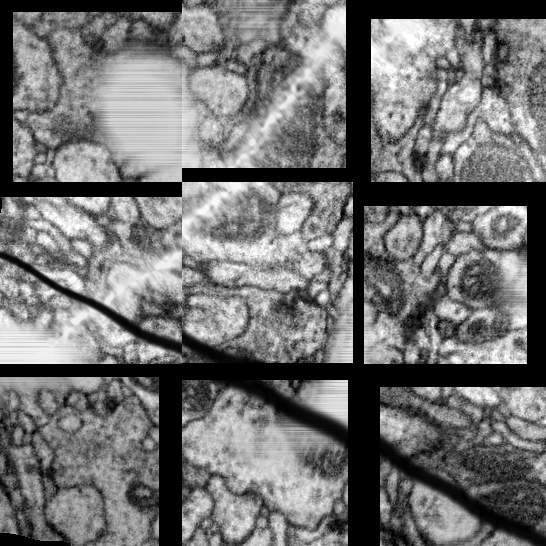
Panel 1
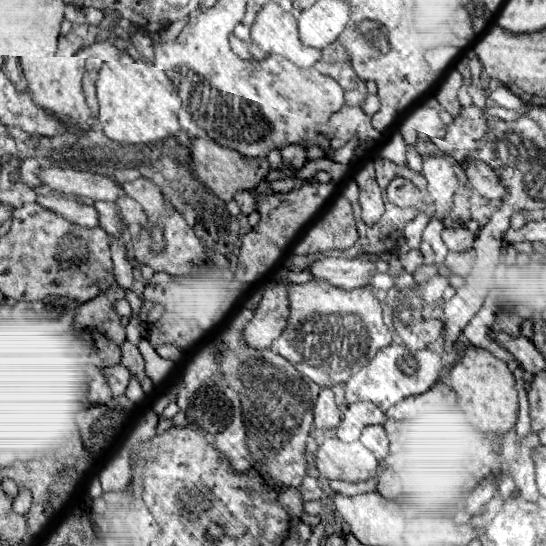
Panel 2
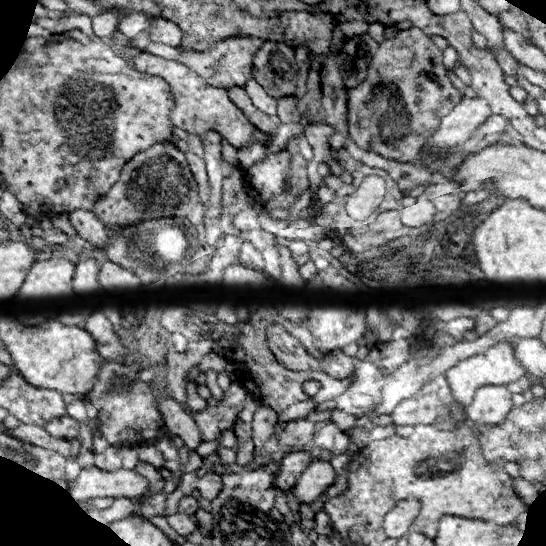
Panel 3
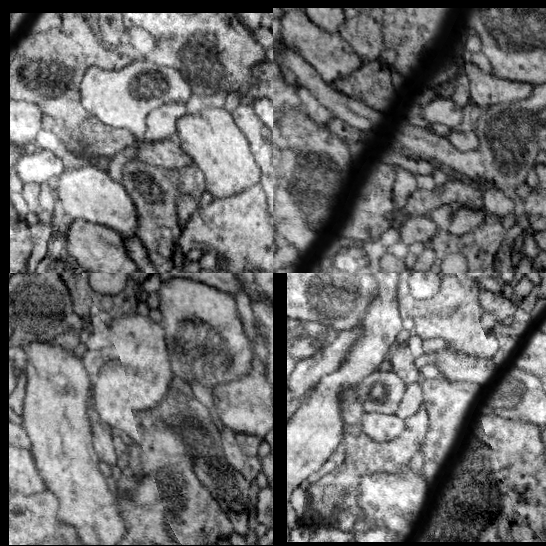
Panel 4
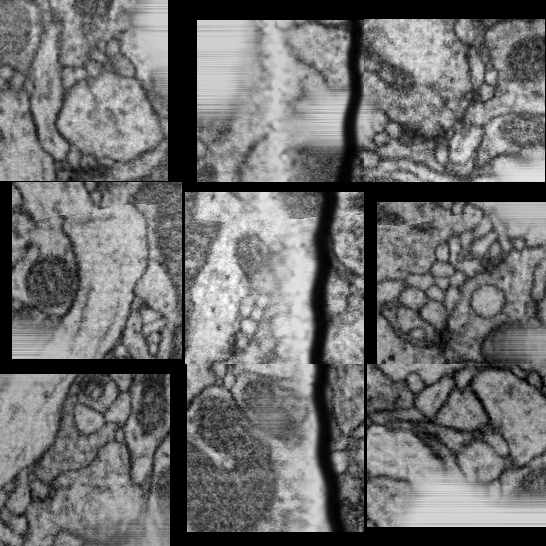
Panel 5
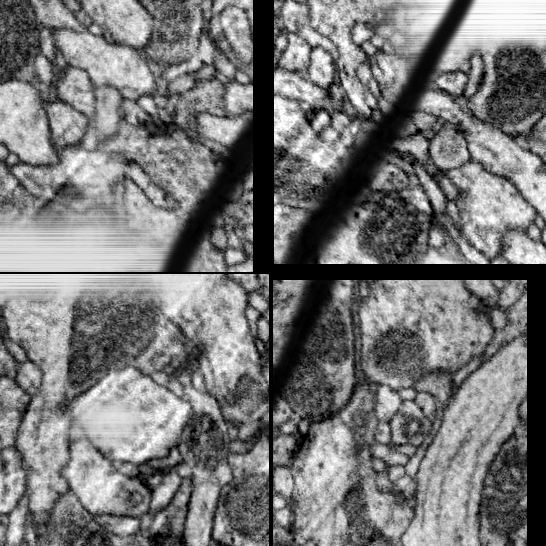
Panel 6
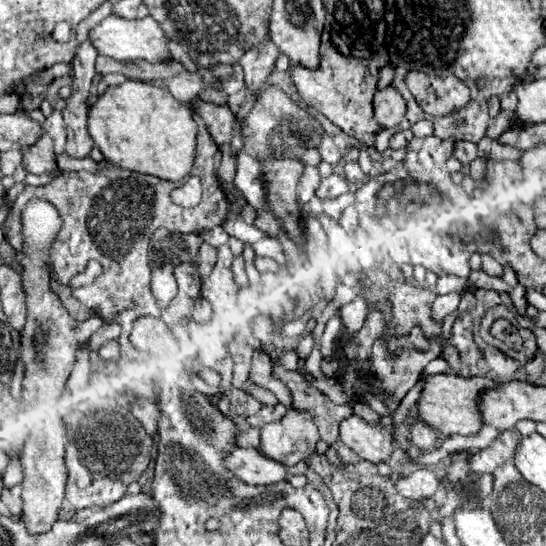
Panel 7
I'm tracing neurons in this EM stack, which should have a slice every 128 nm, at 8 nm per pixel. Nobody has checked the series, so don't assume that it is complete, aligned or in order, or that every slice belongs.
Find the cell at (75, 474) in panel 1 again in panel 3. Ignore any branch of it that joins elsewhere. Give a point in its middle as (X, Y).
(447, 472)

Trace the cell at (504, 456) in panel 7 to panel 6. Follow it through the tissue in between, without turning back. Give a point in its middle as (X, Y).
(68, 125)

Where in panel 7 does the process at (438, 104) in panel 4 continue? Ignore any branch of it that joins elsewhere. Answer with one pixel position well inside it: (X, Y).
(539, 101)

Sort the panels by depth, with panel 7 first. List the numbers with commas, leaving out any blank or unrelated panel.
7, 6, 5, 4, 3, 2, 1

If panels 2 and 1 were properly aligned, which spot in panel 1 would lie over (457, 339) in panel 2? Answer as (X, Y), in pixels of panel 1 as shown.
(87, 208)

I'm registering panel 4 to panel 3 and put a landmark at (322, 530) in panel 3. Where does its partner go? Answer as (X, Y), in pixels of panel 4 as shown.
(459, 82)

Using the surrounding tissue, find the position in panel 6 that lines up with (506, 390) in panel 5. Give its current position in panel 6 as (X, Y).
(34, 149)

